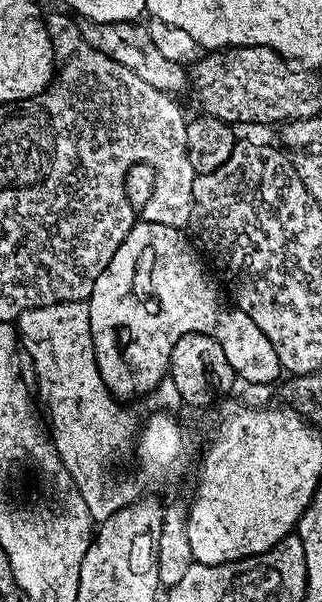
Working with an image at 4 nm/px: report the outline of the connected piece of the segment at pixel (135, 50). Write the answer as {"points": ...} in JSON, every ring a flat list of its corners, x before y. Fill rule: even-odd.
{"points":[[81,19,78,27,80,37,86,42,90,42,90,46,94,46,94,50,102,50,102,54,114,58,114,62,122,62,122,66,134,70,134,74,138,74,138,78,142,78,142,82,146,82,146,86,154,86,154,90,169,94,177,94,176,92,182,91,183,88,185,91,189,87,190,78,186,73,185,65,168,61,165,55,154,46,153,39,150,38,148,29,143,23,135,20,94,22]]}

